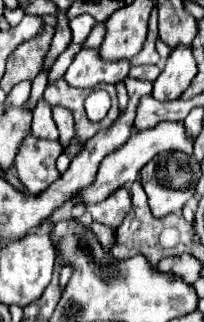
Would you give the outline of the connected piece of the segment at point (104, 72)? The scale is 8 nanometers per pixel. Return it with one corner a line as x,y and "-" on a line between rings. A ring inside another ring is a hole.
81,48
65,72
65,80
75,88
93,88
99,82
117,84
127,78
129,68
127,60
107,62
99,56
97,48

